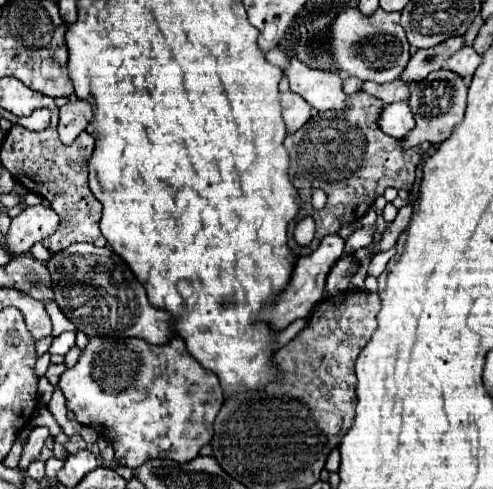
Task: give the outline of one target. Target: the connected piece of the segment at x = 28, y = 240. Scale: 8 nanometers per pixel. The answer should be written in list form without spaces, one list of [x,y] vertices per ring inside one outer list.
[[[28,207],[18,217],[12,219],[8,233],[2,237],[8,253],[22,255],[30,247],[46,237],[50,237],[58,227],[58,215],[50,207]]]

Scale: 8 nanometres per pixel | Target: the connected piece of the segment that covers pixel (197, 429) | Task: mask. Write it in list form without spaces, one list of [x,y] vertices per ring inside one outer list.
[[[174,337],[166,345],[150,345],[142,339],[90,339],[78,363],[64,371],[58,381],[66,397],[66,407],[76,415],[76,421],[92,427],[100,437],[112,443],[116,457],[126,461],[126,467],[138,469],[150,457],[172,457],[172,461],[190,461],[212,439],[212,423],[224,403],[222,387],[216,373],[204,369],[188,351],[182,337]]]

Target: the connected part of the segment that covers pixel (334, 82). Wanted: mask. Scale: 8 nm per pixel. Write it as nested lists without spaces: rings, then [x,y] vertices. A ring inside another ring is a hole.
[[[290,59],[290,65],[284,69],[286,79],[290,81],[290,89],[294,93],[298,93],[312,109],[316,111],[340,111],[346,107],[346,95],[342,91],[342,79],[338,73],[332,71],[318,71],[318,69],[310,69],[308,65],[304,65],[298,59]]]

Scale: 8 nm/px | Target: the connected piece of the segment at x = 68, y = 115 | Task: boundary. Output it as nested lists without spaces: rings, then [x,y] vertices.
[[[74,99],[68,105],[60,107],[60,123],[58,123],[60,141],[64,145],[74,143],[74,139],[86,129],[90,119],[92,119],[92,105],[88,101]]]

